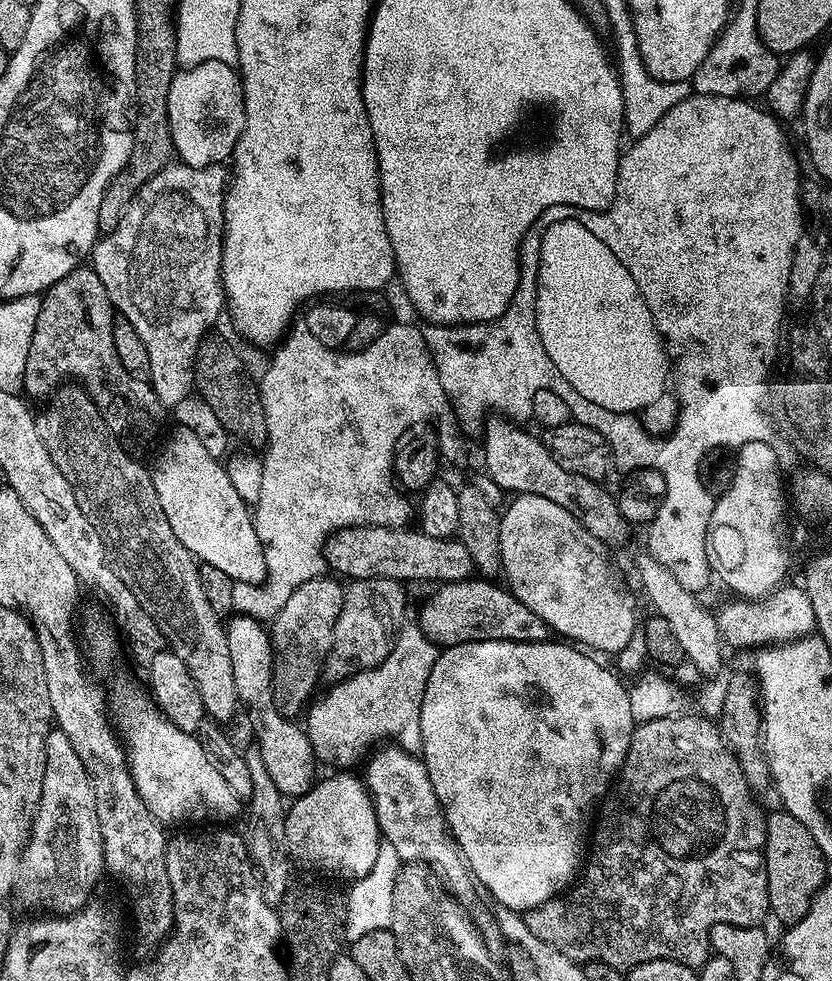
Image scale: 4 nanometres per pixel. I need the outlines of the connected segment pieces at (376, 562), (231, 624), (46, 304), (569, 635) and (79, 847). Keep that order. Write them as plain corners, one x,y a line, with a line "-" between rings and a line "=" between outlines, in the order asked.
381,524
338,528
328,537
328,542
324,546
327,567
333,573
356,572
352,574
424,572
425,578
436,580
437,585
457,583
473,575
474,567
470,550
466,550
466,546
459,538
449,538
439,534
427,536
423,530
415,531
411,532
408,526
384,528
=
236,614
227,621
224,633
226,646
230,646
230,667
234,669
236,698
243,711
244,708
248,711
252,732
256,735
254,744
262,754
262,762
266,762
266,771
274,786
278,786
286,798
306,794
316,785
318,761
307,731
301,725
299,728
295,719
285,716
276,704
276,693
272,691
274,645
269,629
261,621
=
78,266
70,274
66,274
66,278
54,282
54,286
50,286
48,291
43,293
40,301
38,322
34,322
34,338
30,342
30,354
26,358
22,388
32,396
51,397
67,376
73,376
84,383
81,384
83,391
96,403
105,426
113,436
152,436
159,430
166,408
161,404
158,394
154,394
148,380
134,378
127,372
126,366
122,366
118,350
114,350
113,319
114,309
106,294
106,286
102,286
98,274
90,266
=
522,492
509,500
512,501
508,509
503,509
500,517
502,576
508,579
507,587
523,605
542,618
542,622
548,624
557,637
596,654
623,653
624,647
638,629
636,600
608,553
611,552
609,545
590,534
590,530
586,530
586,526
582,526
582,522
578,522
570,510
562,510
562,506
558,506
558,502
550,502
550,498
=
59,730
49,732
46,738
46,758
44,759
44,773
42,774
42,798
38,802
38,814
34,818
32,833
28,839
28,844
24,847
24,853
20,855
20,869
16,875
16,887
14,896
17,896
28,908
45,908
48,914
67,914
69,912
79,912
85,904
93,899
92,891
96,888
96,883
100,880
100,875
105,875
104,867
104,843
102,834
98,826
98,810
94,806
94,790
92,789
92,780
86,774
86,766
82,766
82,758
78,758
78,750
70,744
70,738

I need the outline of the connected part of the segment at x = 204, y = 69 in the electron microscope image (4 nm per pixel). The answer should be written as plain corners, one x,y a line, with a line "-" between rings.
217,60
193,64
177,71
170,86
168,121
172,146
179,163
204,168
223,165
231,157
242,134
242,89
239,75

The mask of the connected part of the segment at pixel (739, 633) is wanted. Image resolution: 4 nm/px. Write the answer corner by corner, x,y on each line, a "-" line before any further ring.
782,586
766,602
752,605
748,602
736,602
740,604
728,604
721,612
715,613
716,625
720,628
720,639
729,649
752,648
768,646
771,644
787,644
790,640
800,641
804,636
811,637
816,632
816,619
814,618
814,606
810,606
810,598
805,594
803,587
788,588

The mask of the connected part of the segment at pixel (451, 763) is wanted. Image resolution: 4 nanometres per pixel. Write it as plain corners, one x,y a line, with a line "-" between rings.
549,638
542,641
467,641
464,644
445,647
443,651
437,655
434,666
430,670
430,678
426,682
426,690
422,698
422,718
420,725
422,726
422,759
426,770
430,774
430,786
434,786
434,794
440,803
440,809
444,812
444,817
448,823
448,828
455,838
456,844
460,847
460,853
464,855
464,863
468,866
468,871
473,877
500,903
499,907
504,910
511,910
518,913
525,913
529,908
537,908
542,902
559,896
565,891
581,875
582,865
586,860
586,845
590,840
590,829
594,824
594,813
597,811
598,805
603,801
604,797
609,795
610,789
613,787
614,781
617,779
620,768
624,764
624,759
628,753
628,747
632,741
632,730
634,721
630,714
630,698
628,697
628,688
623,684
610,669
604,664
599,664
595,655
589,654
587,651
581,650
579,647
573,646
568,642
557,642
555,639

